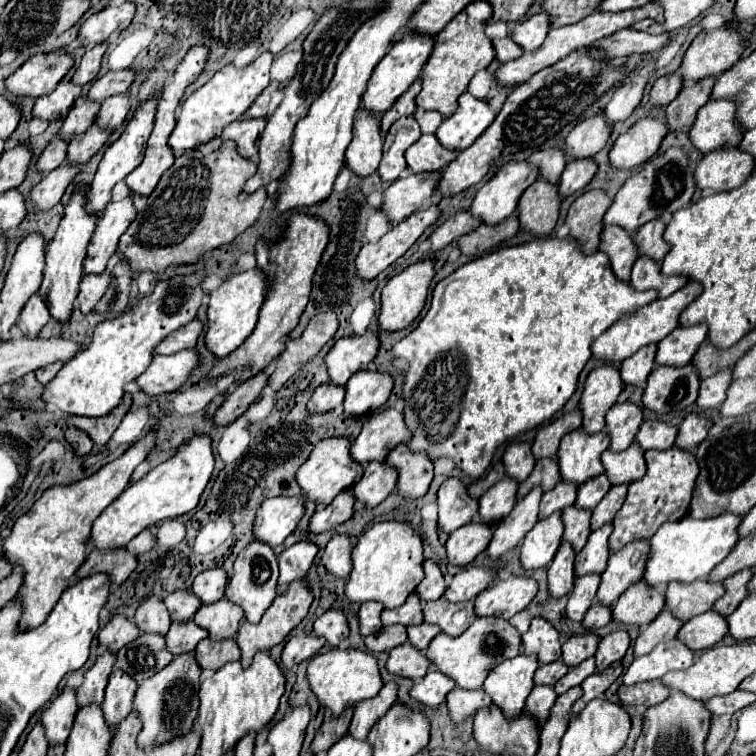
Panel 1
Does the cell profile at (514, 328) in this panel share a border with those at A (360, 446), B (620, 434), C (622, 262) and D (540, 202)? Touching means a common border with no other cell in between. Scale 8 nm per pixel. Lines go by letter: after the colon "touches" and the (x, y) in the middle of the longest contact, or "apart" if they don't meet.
A: touches (405, 427)
B: apart
C: touches (611, 267)
D: touches (544, 236)

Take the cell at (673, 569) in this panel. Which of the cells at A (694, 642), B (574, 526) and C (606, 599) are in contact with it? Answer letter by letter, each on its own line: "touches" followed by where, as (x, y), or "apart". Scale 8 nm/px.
A: apart
B: apart
C: touches (644, 560)

